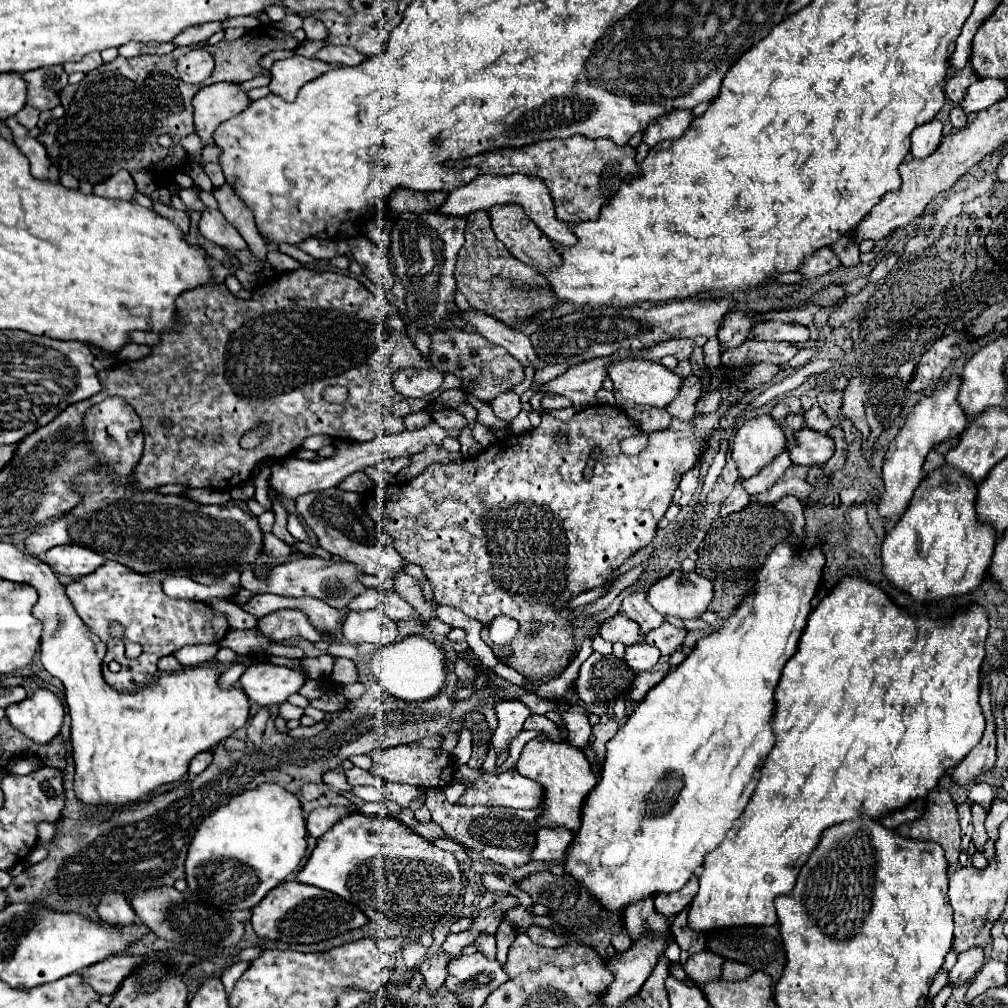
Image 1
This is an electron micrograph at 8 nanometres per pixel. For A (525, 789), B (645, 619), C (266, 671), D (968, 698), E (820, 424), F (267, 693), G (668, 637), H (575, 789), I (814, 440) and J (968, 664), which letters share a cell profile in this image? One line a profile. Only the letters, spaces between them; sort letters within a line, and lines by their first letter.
A
B
C F
D J
E
G
H
I

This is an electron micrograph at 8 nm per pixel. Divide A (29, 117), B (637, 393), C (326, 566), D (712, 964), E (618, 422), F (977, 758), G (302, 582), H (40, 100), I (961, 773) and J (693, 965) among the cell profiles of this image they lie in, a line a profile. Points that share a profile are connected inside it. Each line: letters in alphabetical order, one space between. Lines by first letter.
A
B
C G
D J
E
F I
H

